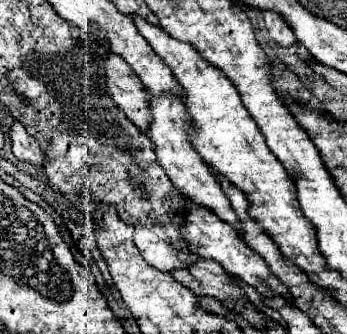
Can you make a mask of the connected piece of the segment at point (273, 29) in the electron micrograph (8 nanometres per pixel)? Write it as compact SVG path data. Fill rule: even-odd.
M264 10L262 16L264 16L266 28L268 28L268 32L270 32L270 36L272 36L274 42L278 42L280 46L292 46L296 42L292 28L288 26L288 22L284 22L284 18L280 18L278 12Z

